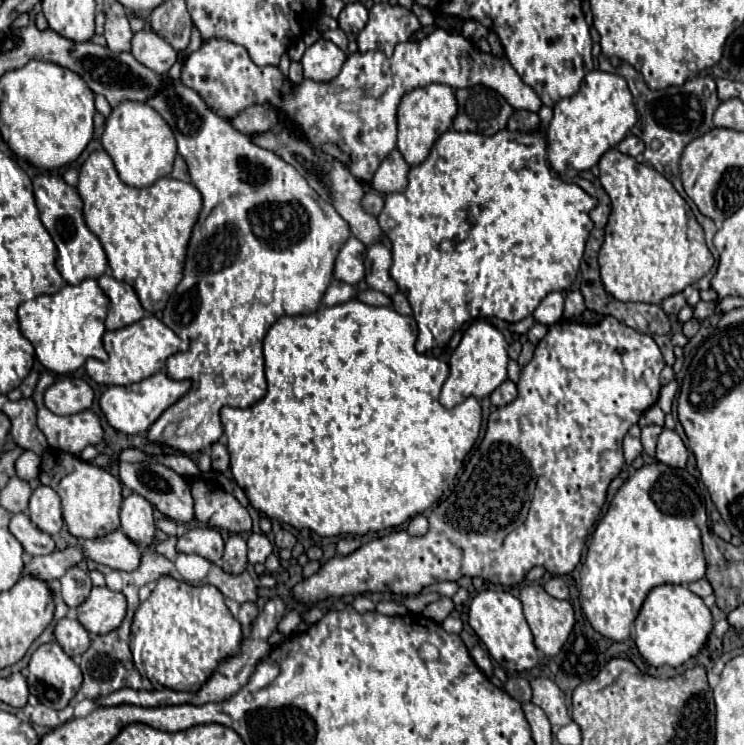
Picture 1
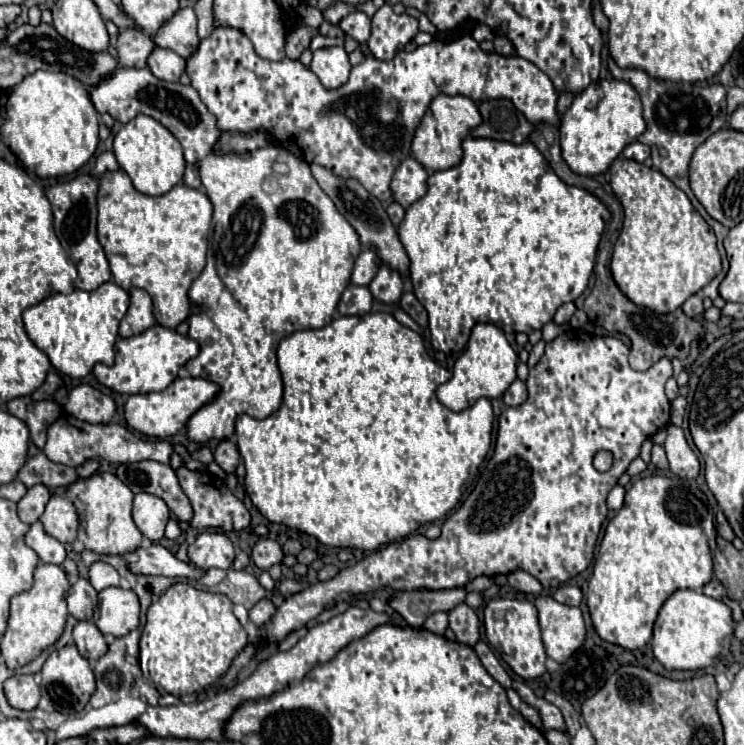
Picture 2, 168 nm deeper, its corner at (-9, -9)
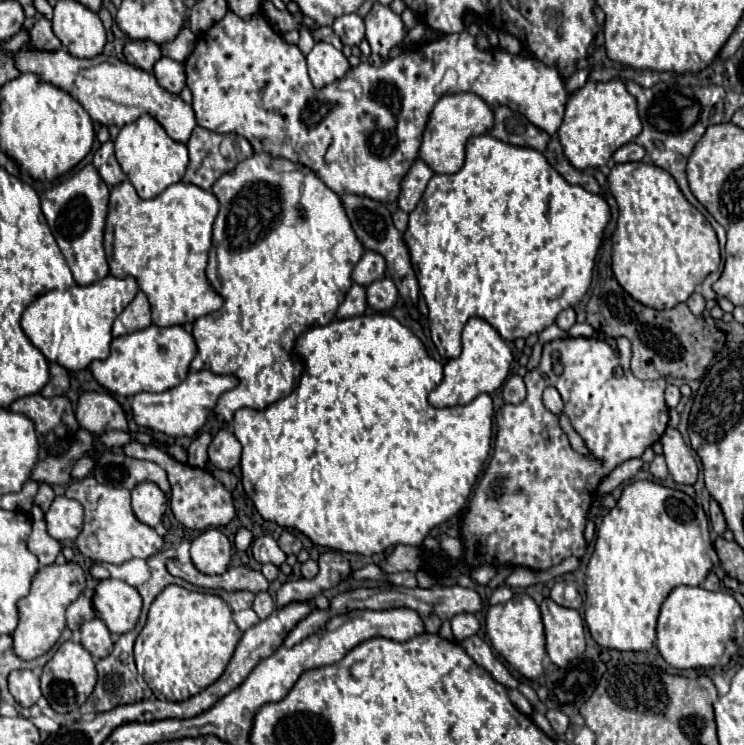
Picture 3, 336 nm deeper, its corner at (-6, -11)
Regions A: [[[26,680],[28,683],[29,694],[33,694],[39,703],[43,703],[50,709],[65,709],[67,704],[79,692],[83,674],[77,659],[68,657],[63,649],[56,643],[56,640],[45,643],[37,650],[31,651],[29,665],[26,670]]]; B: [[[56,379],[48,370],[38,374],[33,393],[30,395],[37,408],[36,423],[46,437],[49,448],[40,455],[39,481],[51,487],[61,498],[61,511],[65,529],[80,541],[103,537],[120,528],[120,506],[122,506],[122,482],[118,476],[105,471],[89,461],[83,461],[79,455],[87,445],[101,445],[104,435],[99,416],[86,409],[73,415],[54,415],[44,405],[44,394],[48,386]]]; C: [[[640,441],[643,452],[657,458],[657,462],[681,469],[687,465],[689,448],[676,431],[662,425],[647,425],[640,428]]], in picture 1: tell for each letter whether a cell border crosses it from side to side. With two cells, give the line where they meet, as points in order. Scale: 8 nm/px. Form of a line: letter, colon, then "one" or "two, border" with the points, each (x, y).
A: one
B: two, border (49, 448), (57, 448), (78, 456)
C: two, border (663, 427), (656, 438), (654, 456)

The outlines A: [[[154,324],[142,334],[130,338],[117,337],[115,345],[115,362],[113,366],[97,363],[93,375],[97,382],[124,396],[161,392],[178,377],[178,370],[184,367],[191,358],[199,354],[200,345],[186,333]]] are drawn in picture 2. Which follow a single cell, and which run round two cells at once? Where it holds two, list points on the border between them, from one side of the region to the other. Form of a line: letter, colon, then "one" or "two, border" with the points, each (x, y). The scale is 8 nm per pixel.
A: one

